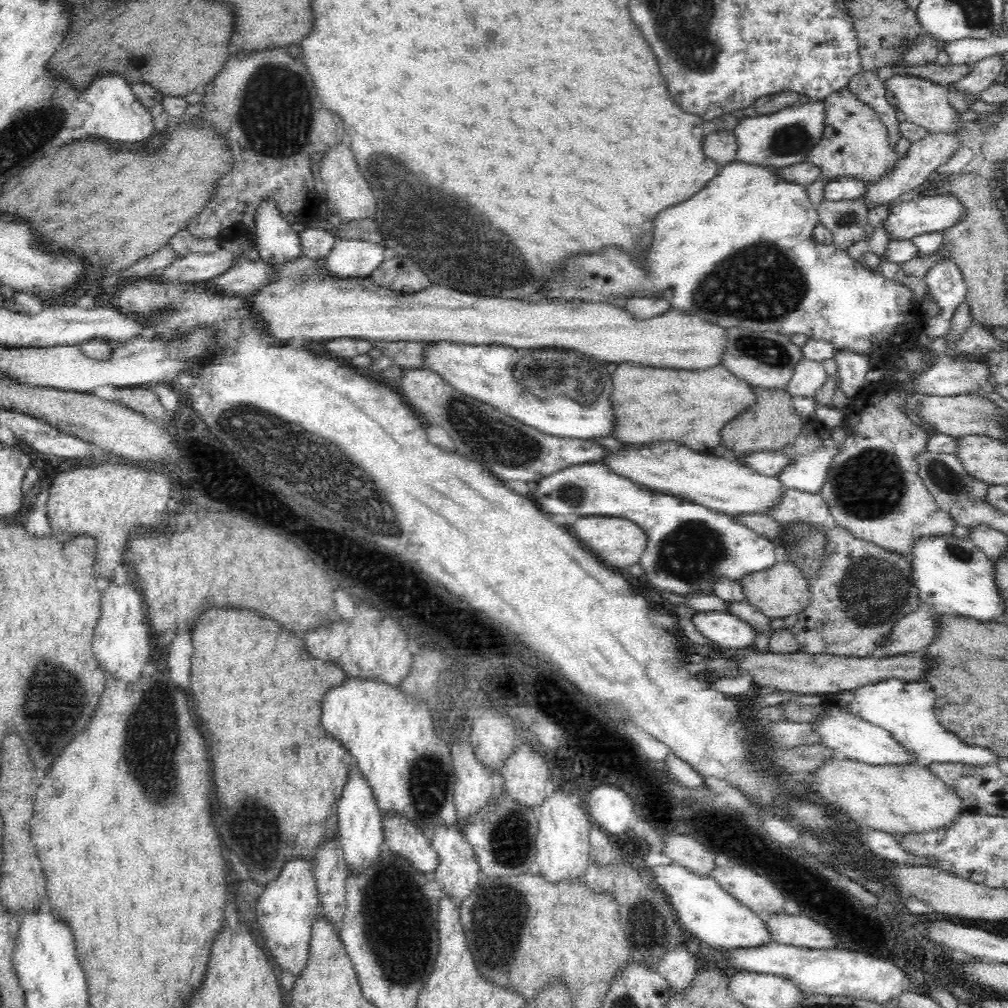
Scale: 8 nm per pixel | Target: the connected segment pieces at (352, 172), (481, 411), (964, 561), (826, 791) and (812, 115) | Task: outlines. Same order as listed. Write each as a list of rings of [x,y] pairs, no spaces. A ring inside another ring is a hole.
[[[347,139],[332,144],[326,152],[319,155],[319,158],[320,180],[326,185],[328,202],[334,214],[339,216],[341,220],[374,219],[376,199],[367,180],[358,168]]]
[[[430,368],[404,369],[401,378],[401,392],[405,402],[412,405],[416,413],[427,423],[440,425],[458,452],[466,457],[480,460],[488,471],[505,482],[534,482],[545,476],[553,475],[568,466],[585,463],[603,462],[612,451],[600,448],[601,444],[590,440],[560,438],[540,433],[534,428],[525,426],[509,415],[504,415],[480,399],[464,395],[454,389],[437,372]]]
[[[942,536],[942,538],[920,538],[915,542],[913,551],[908,556],[911,562],[912,574],[915,580],[916,588],[919,590],[919,606],[933,606],[938,614],[948,615],[953,617],[968,617],[980,622],[1003,622],[1005,618],[1005,604],[1003,596],[1000,594],[999,588],[996,584],[996,569],[995,562],[990,560],[974,543],[971,539],[959,539],[955,536]]]
[[[839,756],[828,759],[813,772],[813,790],[821,796],[824,804],[836,804],[846,816],[850,816],[858,824],[866,824],[874,830],[881,830],[888,834],[901,837],[907,834],[922,834],[951,827],[957,818],[964,813],[962,799],[955,790],[952,790],[943,780],[940,780],[929,767],[920,765],[882,765],[874,766],[866,763],[840,758]]]
[[[823,100],[782,108],[764,116],[744,117],[733,129],[737,140],[736,158],[746,164],[762,164],[781,169],[806,161],[808,153],[822,138],[825,123]]]

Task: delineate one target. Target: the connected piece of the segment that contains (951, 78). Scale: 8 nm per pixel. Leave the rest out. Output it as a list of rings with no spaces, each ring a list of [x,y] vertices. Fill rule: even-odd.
[[[918,64],[910,66],[892,66],[893,72],[902,76],[915,76],[922,79],[931,80],[936,84],[950,86],[964,78],[973,66],[962,64],[944,64],[944,66],[937,66],[936,64]]]

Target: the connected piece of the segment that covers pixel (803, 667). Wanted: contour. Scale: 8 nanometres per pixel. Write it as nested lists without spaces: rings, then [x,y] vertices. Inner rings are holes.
[[[752,646],[746,651],[729,651],[720,650],[720,653],[715,654],[714,657],[706,656],[707,658],[724,657],[732,659],[734,666],[739,669],[743,675],[750,675],[752,677],[752,684],[754,688],[772,687],[776,690],[783,690],[786,692],[797,692],[798,694],[836,694],[837,692],[855,691],[856,689],[865,687],[867,684],[876,684],[881,680],[898,679],[902,682],[920,682],[924,681],[928,672],[932,667],[936,668],[936,663],[927,652],[908,652],[902,655],[881,656],[879,654],[872,654],[868,657],[845,657],[822,653],[821,655],[813,655],[806,653],[788,653],[778,654],[772,651],[756,652],[756,648]]]

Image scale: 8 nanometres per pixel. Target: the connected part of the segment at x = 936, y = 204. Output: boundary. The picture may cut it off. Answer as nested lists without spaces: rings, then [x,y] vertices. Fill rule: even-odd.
[[[954,195],[907,197],[890,204],[888,216],[882,221],[882,226],[889,235],[890,240],[906,240],[926,232],[941,232],[954,226],[966,214],[960,199]]]

